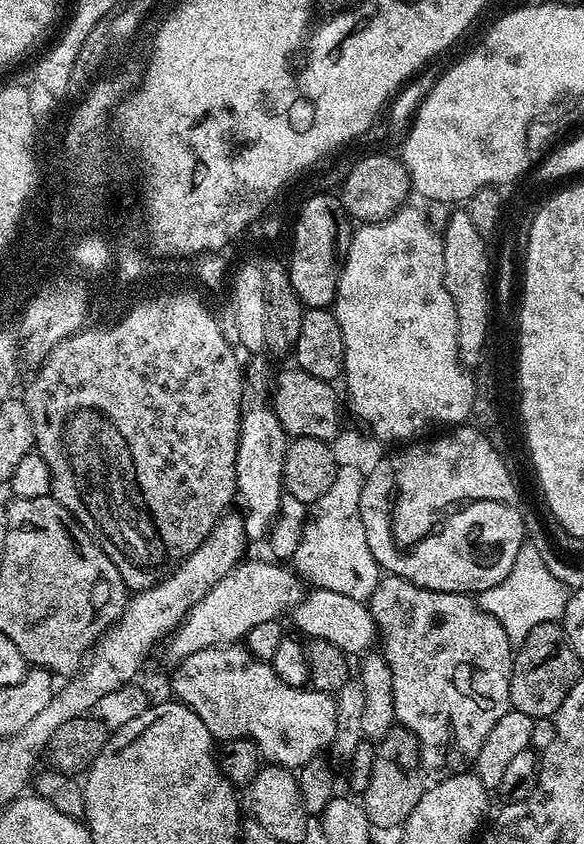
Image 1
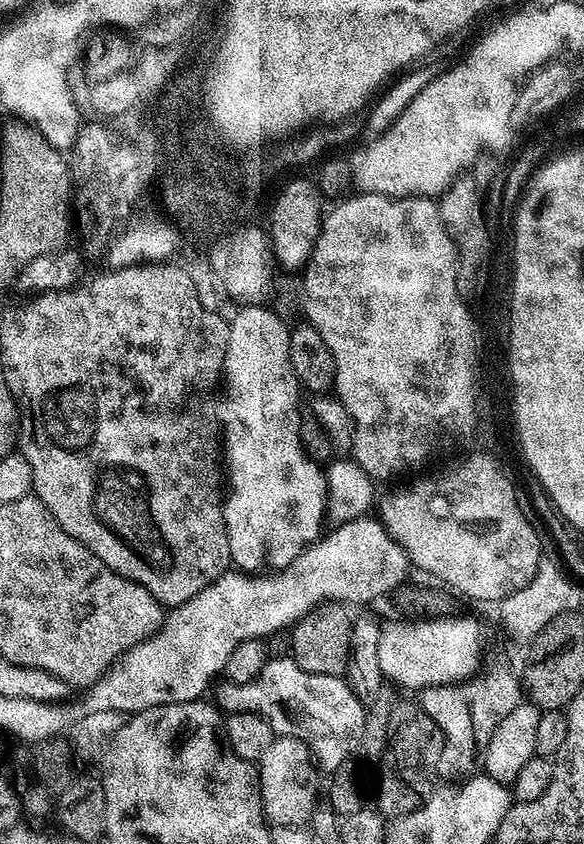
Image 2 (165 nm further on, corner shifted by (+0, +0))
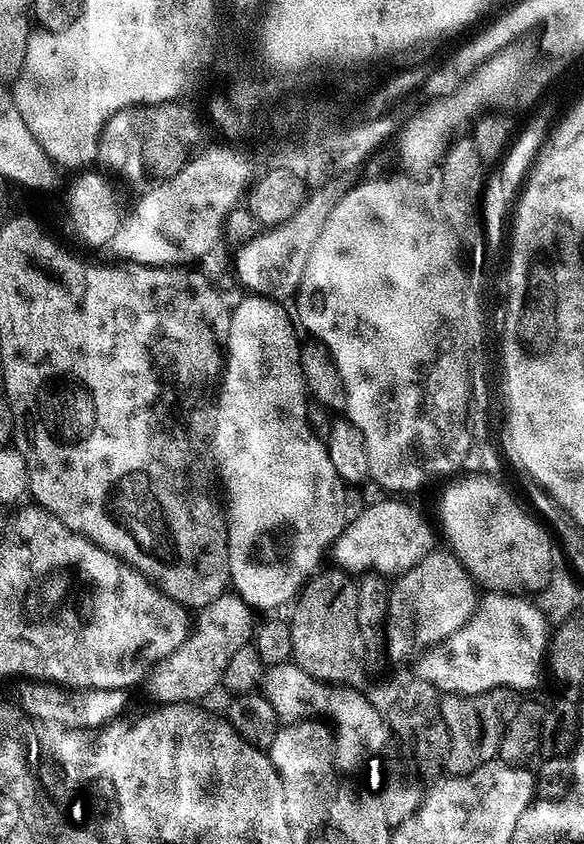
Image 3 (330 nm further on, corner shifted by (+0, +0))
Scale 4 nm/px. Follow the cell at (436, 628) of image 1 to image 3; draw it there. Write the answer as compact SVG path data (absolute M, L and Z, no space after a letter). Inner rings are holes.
M502 688L478 696L448 694L441 699L442 718L446 718L446 730L450 734L448 755L444 757L448 776L469 776L483 764L493 763L499 757L502 736L508 726L508 720L514 718L517 703L517 697Z

